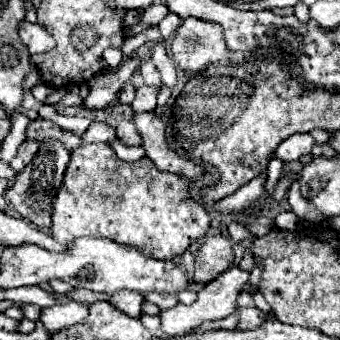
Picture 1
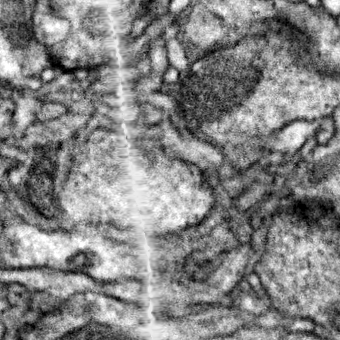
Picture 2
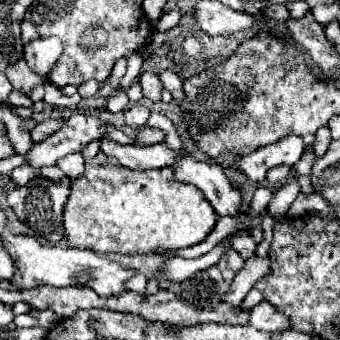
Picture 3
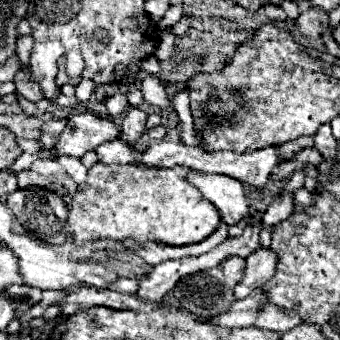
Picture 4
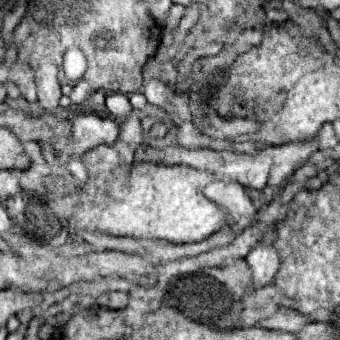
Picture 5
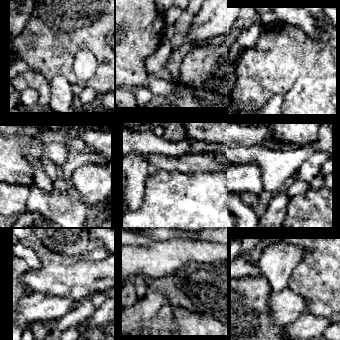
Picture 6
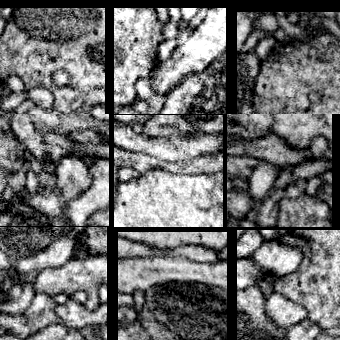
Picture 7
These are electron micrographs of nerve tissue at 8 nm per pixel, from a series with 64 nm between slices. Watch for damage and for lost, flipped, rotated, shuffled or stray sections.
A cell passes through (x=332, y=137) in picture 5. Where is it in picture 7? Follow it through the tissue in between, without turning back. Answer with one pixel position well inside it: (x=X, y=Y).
(x=320, y=150)

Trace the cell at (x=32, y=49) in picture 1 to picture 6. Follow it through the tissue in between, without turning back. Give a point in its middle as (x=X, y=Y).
(x=61, y=104)

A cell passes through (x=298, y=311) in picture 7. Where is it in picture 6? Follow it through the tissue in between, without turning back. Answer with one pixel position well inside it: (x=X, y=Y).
(x=286, y=306)

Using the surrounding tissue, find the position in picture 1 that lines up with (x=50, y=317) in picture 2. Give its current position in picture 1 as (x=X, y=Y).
(x=55, y=334)

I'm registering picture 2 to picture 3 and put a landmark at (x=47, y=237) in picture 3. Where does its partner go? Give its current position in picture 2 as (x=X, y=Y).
(x=47, y=219)

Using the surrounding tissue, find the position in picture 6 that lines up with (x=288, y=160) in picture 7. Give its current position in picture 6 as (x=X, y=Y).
(x=299, y=153)

